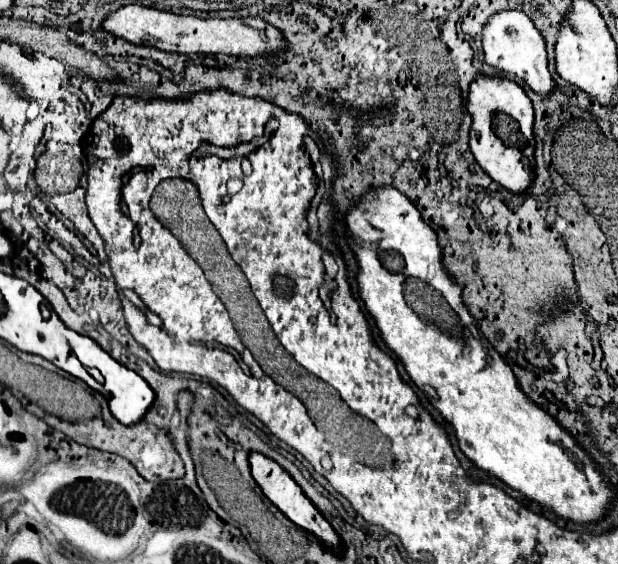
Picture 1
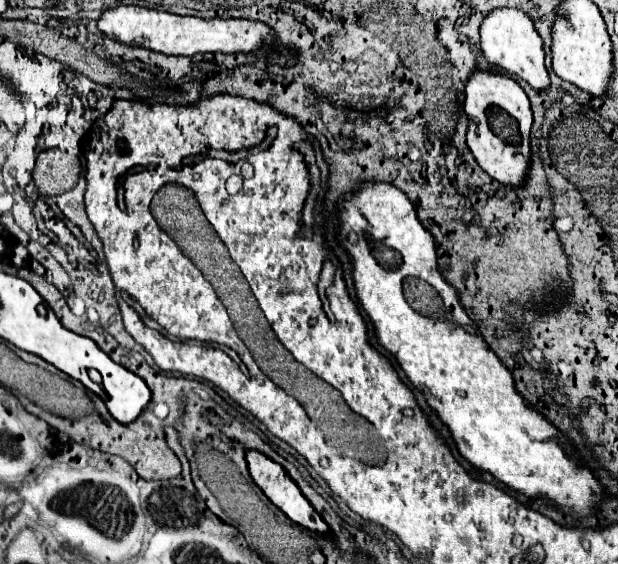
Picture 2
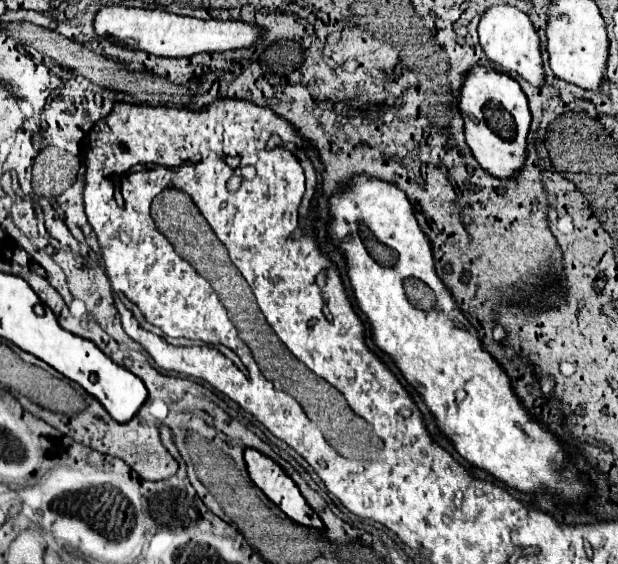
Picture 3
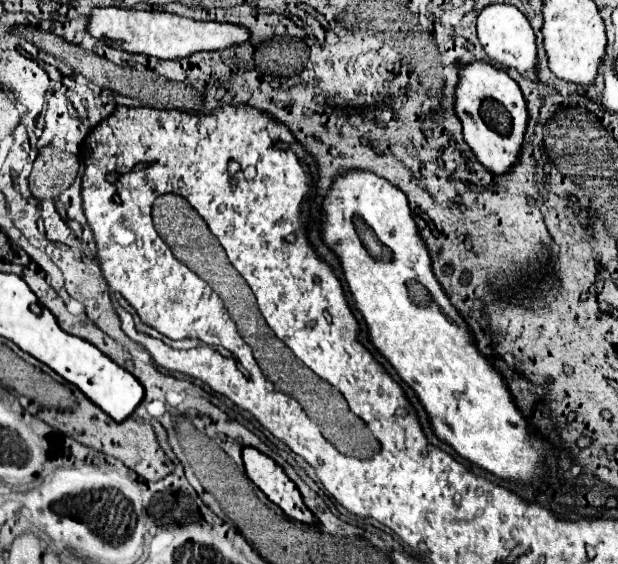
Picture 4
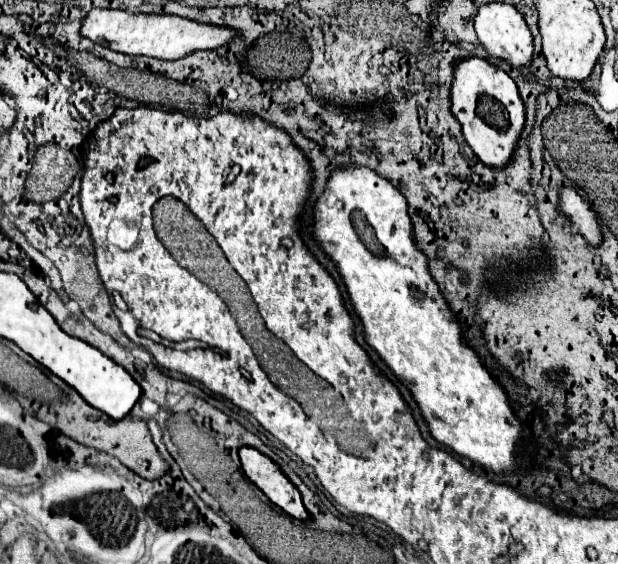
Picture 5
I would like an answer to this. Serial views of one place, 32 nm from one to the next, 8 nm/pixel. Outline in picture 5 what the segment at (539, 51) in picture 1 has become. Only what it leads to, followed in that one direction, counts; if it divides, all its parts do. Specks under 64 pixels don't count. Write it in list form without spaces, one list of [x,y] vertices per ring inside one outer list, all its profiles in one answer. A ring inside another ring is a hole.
[[[488,2],[488,4],[478,6],[478,12],[474,16],[474,28],[476,28],[478,40],[490,52],[490,56],[502,58],[514,68],[522,68],[522,66],[530,64],[530,60],[532,60],[532,34],[524,22],[524,16],[512,4]]]

